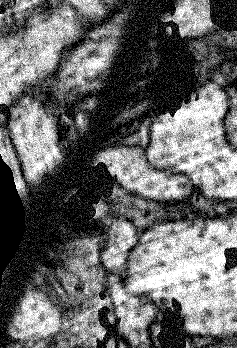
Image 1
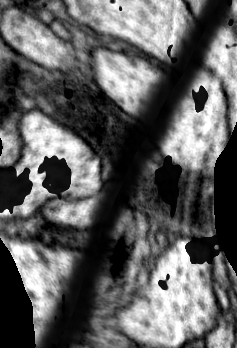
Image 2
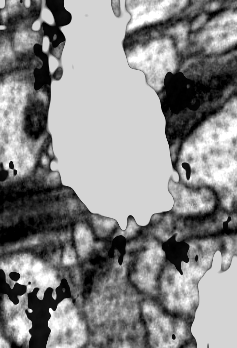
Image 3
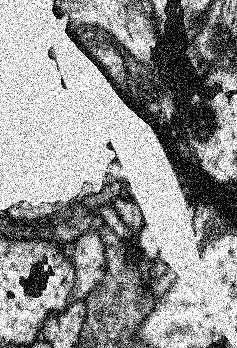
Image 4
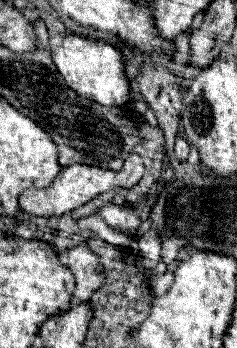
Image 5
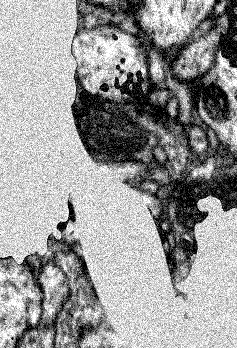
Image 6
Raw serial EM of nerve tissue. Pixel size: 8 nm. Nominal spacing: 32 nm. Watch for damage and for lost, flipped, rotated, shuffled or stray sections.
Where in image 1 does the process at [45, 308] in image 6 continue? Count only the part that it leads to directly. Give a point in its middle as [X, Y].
[118, 234]

